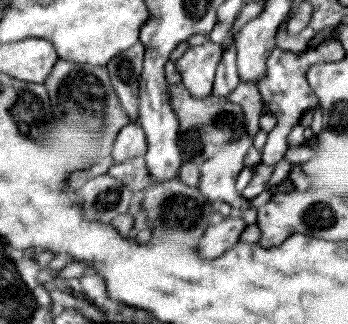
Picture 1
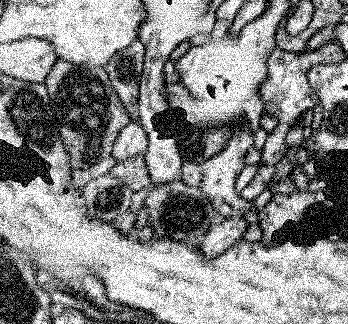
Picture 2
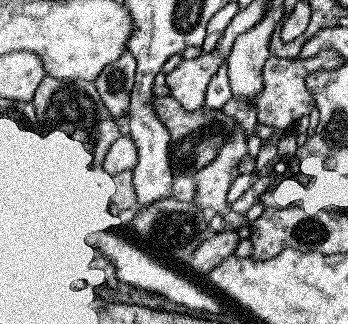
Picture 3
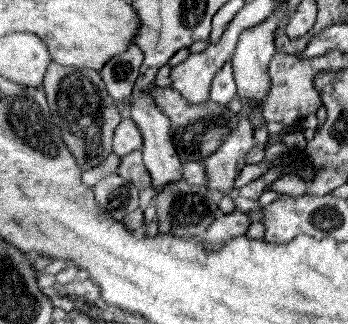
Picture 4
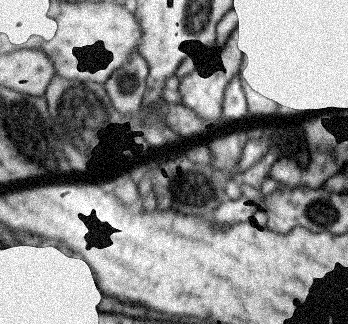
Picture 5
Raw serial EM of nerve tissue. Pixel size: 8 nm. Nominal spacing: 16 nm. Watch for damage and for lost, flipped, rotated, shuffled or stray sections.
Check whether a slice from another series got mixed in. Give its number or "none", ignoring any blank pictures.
none

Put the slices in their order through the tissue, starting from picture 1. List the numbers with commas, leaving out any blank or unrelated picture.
1, 2, 3, 4, 5

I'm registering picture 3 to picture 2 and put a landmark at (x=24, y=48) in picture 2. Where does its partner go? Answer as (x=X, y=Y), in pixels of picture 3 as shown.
(x=14, y=63)

